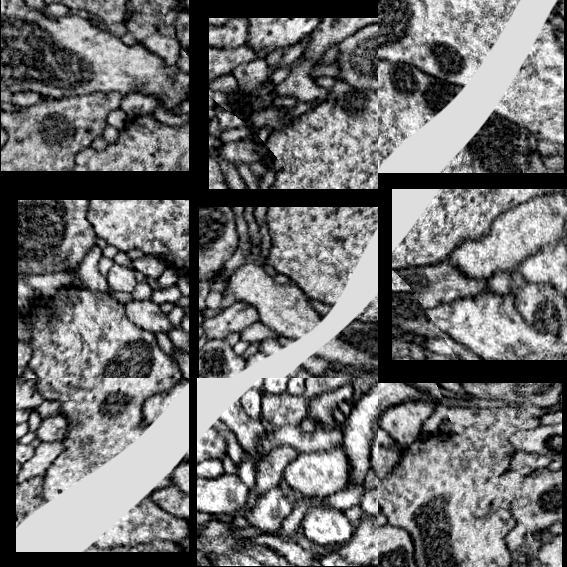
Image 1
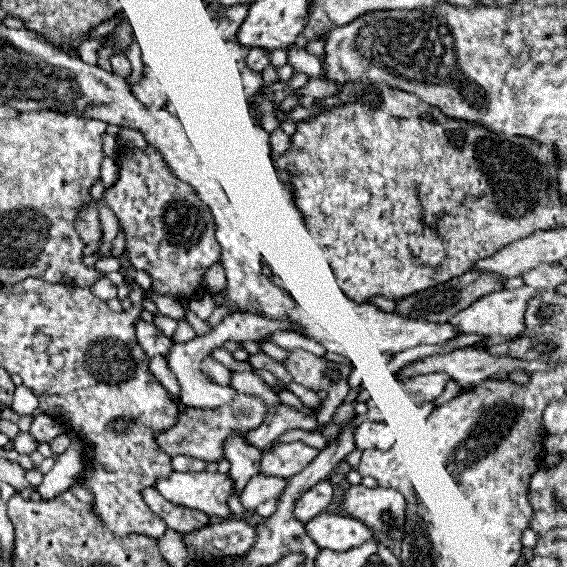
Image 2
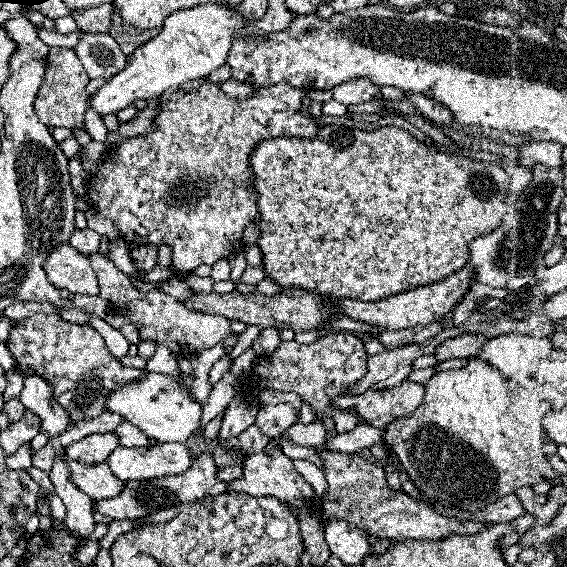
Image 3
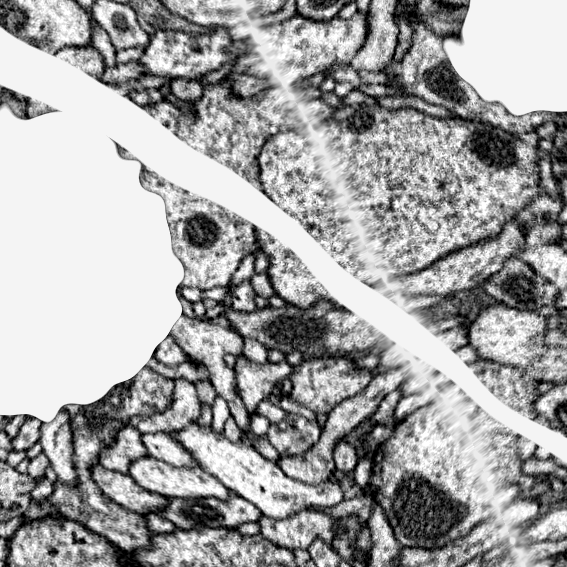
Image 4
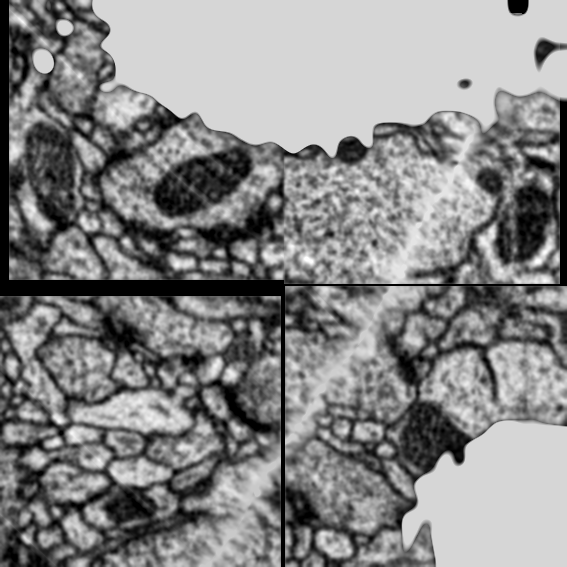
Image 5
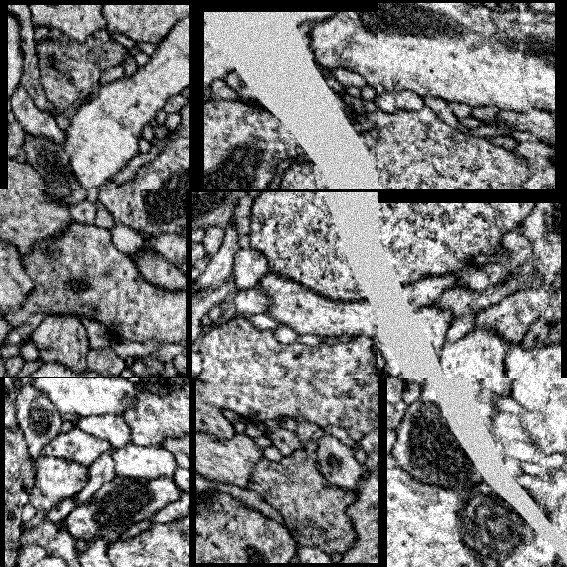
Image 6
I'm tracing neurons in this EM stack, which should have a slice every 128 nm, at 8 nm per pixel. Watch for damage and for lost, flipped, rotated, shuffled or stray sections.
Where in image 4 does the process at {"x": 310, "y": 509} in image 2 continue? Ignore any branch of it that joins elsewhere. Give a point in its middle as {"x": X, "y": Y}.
{"x": 249, "y": 475}

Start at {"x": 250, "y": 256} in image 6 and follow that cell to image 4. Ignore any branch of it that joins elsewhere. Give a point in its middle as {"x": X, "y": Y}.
{"x": 244, "y": 297}

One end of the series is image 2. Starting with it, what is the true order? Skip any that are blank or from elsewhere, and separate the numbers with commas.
2, 1, 4, 3, 5, 6

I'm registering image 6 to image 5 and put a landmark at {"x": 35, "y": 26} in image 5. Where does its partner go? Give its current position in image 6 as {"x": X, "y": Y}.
{"x": 30, "y": 44}

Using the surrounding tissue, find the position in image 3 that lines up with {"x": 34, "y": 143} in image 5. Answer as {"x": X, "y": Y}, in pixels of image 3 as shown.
{"x": 24, "y": 155}

